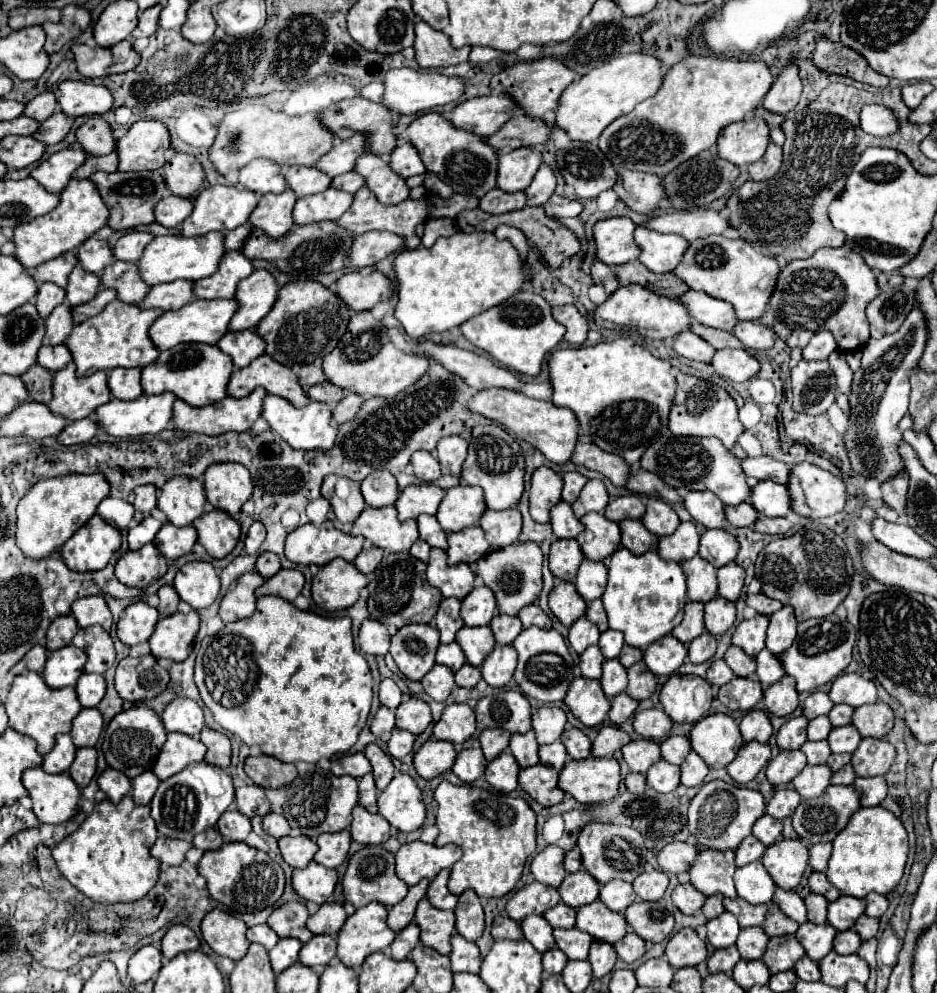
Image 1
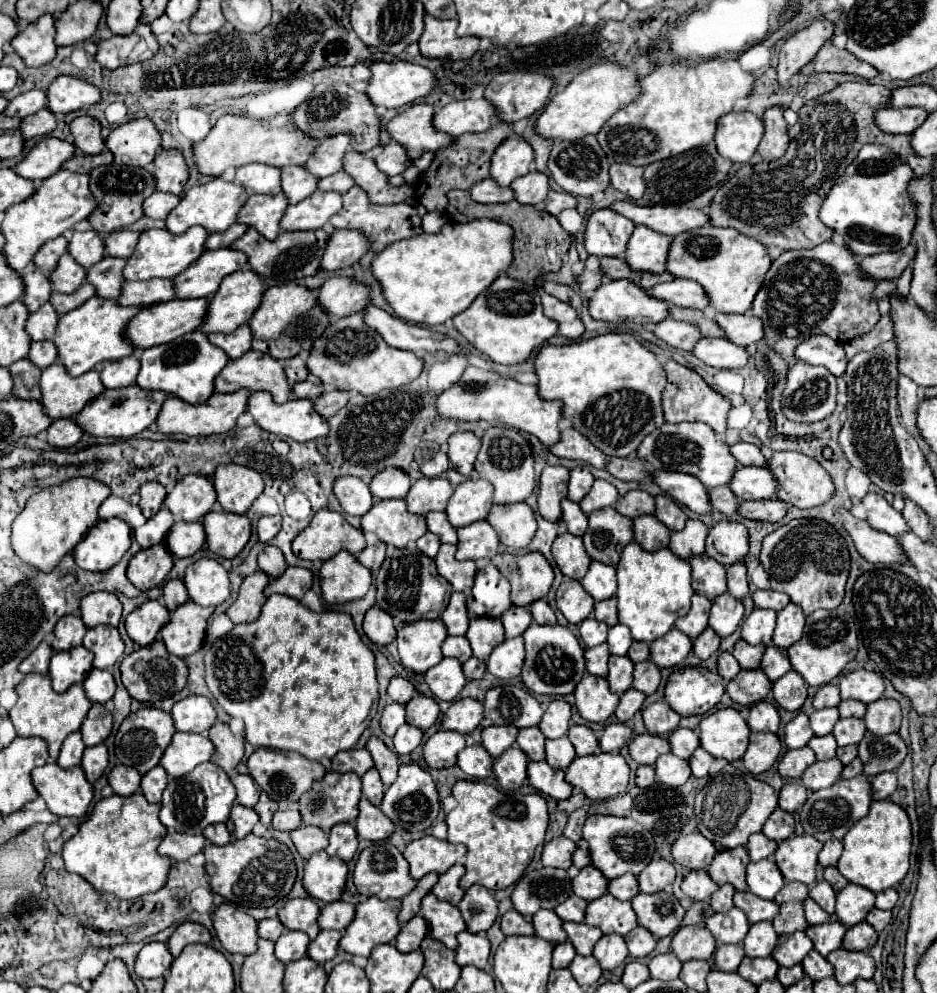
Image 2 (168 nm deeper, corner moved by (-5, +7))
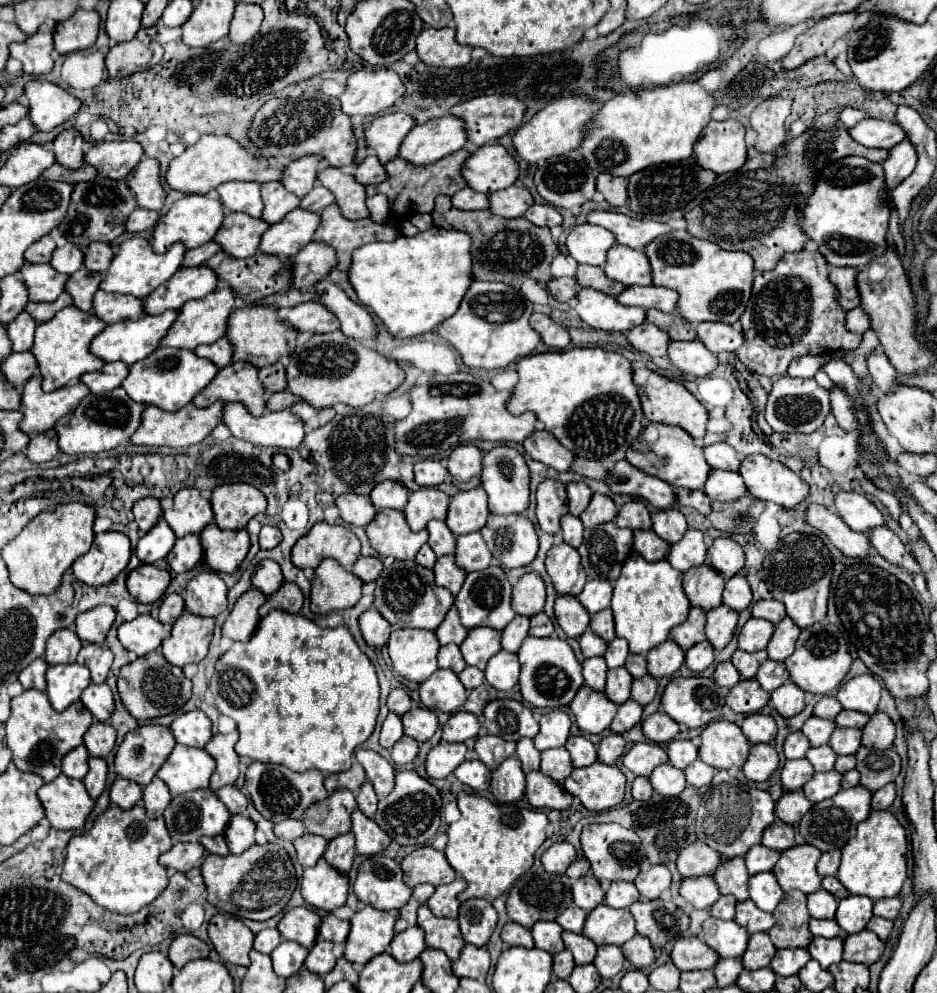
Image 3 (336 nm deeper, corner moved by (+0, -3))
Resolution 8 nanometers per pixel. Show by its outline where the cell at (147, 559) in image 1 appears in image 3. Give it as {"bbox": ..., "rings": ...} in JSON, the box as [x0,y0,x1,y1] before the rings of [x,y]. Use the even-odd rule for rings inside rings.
{"bbox":[126,564,170,604],"rings":[[[140,564],[126,578],[128,592],[138,602],[144,602],[144,604],[156,602],[164,594],[168,584],[170,584],[170,572],[154,564]]]}

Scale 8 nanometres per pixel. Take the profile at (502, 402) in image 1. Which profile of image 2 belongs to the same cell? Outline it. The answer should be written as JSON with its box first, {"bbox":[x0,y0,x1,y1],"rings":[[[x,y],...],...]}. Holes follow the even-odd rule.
{"bbox":[437,366,561,446],"rings":[[[467,366],[459,382],[441,392],[441,396],[437,398],[437,410],[441,418],[453,418],[465,422],[473,420],[501,422],[509,428],[537,436],[545,446],[551,446],[559,440],[559,420],[561,420],[559,402],[547,402],[539,398],[535,386],[521,384],[513,378],[505,378],[475,366]]]}

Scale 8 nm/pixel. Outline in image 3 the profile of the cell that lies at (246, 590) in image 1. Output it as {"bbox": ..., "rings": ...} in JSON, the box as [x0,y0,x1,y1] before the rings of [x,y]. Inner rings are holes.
{"bbox":[222,588,266,642],"rings":[[[258,588],[246,590],[234,604],[232,612],[228,614],[228,618],[222,626],[222,634],[228,636],[230,640],[246,642],[254,634],[254,630],[260,622],[258,608],[262,606],[262,602],[266,602],[266,596]]]}

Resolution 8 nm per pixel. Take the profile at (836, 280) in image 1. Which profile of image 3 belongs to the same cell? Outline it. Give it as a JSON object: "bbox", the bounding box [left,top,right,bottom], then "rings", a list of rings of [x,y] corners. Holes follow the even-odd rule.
{"bbox":[736,250,862,376],"rings":[[[802,250],[786,254],[774,270],[758,272],[754,278],[752,298],[740,318],[746,342],[736,350],[738,358],[760,376],[784,376],[792,358],[804,354],[826,354],[836,350],[854,350],[860,346],[862,336],[846,328],[846,310],[838,304],[838,288],[830,282],[828,262],[818,250]]]}

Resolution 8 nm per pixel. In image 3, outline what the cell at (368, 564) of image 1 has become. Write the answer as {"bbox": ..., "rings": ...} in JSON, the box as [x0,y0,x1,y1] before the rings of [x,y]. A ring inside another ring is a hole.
{"bbox":[352,558,382,582],"rings":[[[360,558],[352,572],[362,580],[362,582],[372,582],[378,578],[378,574],[382,572],[382,562],[380,558]]]}

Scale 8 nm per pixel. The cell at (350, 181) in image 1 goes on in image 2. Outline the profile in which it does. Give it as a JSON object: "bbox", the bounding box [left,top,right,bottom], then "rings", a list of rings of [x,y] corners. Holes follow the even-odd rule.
{"bbox":[319,170,355,192],"rings":[[[343,170],[327,176],[327,178],[321,178],[319,180],[319,190],[335,190],[335,192],[347,192],[355,182],[351,180],[351,176],[347,176]]]}

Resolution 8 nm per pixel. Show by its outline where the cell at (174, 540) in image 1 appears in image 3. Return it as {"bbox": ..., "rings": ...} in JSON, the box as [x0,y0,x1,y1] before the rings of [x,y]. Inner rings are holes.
{"bbox":[166,534,202,572],"rings":[[[186,534],[176,540],[166,562],[172,572],[186,572],[198,566],[202,560],[202,546],[198,534]]]}

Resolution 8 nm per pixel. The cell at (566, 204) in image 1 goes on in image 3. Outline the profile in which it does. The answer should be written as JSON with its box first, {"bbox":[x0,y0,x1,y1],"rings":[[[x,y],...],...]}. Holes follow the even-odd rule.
{"bbox":[524,204,562,228],"rings":[[[534,204],[530,206],[530,210],[524,214],[526,220],[530,220],[536,226],[546,226],[546,228],[554,228],[562,224],[562,216],[554,206],[548,204]]]}

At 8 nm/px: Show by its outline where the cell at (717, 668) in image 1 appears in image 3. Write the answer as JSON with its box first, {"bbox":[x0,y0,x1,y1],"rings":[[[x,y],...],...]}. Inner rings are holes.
{"bbox":[714,662,740,688],"rings":[[[722,662],[716,666],[716,672],[714,672],[714,682],[718,686],[726,686],[726,688],[732,688],[736,682],[740,680],[740,674],[738,670],[734,668],[732,662]]]}

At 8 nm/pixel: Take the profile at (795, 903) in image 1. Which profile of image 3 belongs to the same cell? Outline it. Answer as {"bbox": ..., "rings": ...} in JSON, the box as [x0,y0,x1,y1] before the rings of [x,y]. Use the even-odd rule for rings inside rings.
{"bbox":[810,918,842,938],"rings":[[[810,918],[810,932],[814,936],[824,936],[824,938],[834,938],[842,934],[840,926],[834,920],[814,920],[814,918]]]}

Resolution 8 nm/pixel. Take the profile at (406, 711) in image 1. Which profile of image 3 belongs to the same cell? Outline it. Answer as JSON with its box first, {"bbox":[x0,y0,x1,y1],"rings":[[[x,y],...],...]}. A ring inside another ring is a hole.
{"bbox":[402,708,438,742],"rings":[[[414,708],[406,712],[402,716],[402,722],[404,722],[404,734],[418,742],[426,742],[428,738],[432,738],[438,728],[438,718],[428,708]]]}

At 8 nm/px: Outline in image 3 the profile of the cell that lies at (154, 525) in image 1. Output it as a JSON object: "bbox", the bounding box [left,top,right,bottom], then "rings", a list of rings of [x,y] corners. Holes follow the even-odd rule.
{"bbox":[136,518,176,564],"rings":[[[164,518],[158,520],[158,524],[148,530],[140,540],[138,540],[138,546],[136,546],[136,556],[140,558],[140,562],[146,562],[146,564],[154,564],[162,558],[168,556],[168,552],[172,550],[176,542],[176,536],[174,532],[170,530],[170,526],[166,524]]]}

